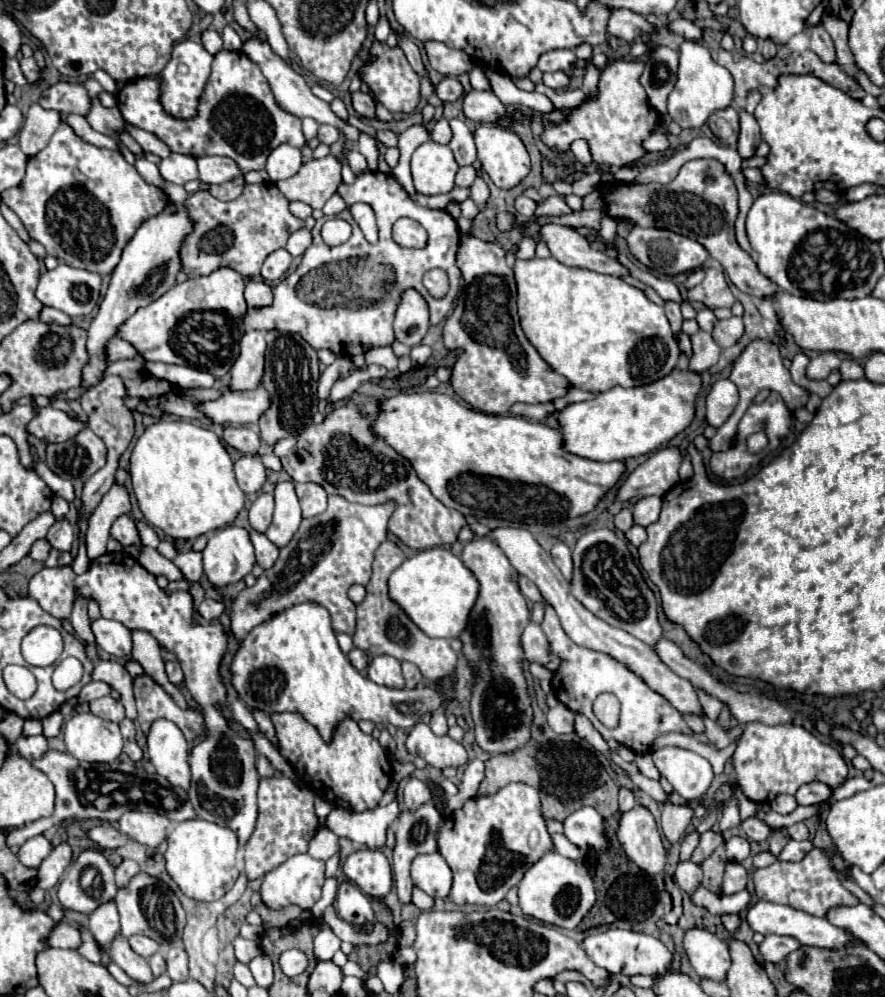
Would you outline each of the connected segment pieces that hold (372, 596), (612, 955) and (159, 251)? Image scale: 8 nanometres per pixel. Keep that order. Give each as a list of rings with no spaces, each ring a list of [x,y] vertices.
[[[383,541],[373,559],[373,575],[367,583],[367,597],[363,603],[357,605],[357,629],[353,635],[355,647],[363,649],[369,657],[379,657],[379,655],[391,655],[397,661],[411,661],[419,667],[421,675],[429,679],[433,685],[437,685],[443,677],[449,677],[455,673],[457,665],[457,653],[449,647],[447,639],[431,639],[403,615],[403,609],[397,603],[391,603],[387,595],[387,579],[389,575],[405,561],[403,551],[393,543],[393,541]]]
[[[600,926],[589,935],[583,943],[583,949],[591,957],[591,961],[611,973],[621,973],[627,977],[633,975],[665,975],[673,965],[673,953],[655,937],[645,933],[625,931],[625,929]]]
[[[169,203],[161,215],[147,219],[137,233],[133,235],[133,239],[125,245],[123,255],[119,265],[115,267],[113,275],[111,275],[111,283],[109,289],[103,297],[103,303],[99,305],[99,313],[93,319],[91,327],[87,329],[87,353],[89,353],[89,361],[83,367],[81,373],[81,387],[89,389],[97,383],[101,383],[105,369],[107,369],[107,343],[117,335],[119,327],[139,309],[145,307],[149,303],[153,303],[155,299],[159,299],[169,287],[175,285],[175,277],[181,271],[181,263],[179,263],[179,247],[183,243],[183,237],[187,235],[187,231],[191,231],[193,223],[187,215],[185,205],[173,205]]]

